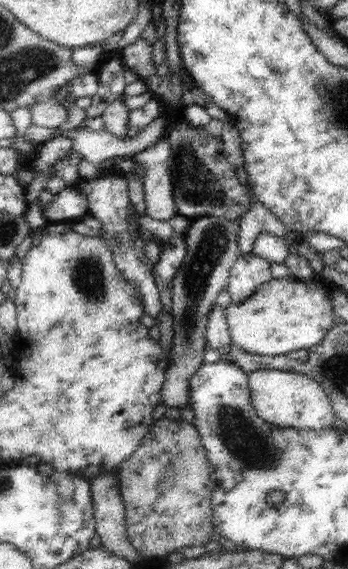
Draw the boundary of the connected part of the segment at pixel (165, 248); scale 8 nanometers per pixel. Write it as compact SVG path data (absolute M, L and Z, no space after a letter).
M174 233L170 239L160 242L161 257L155 265L156 273L162 279L162 283L168 283L174 280L176 273L180 270L187 254L186 239L184 235Z

